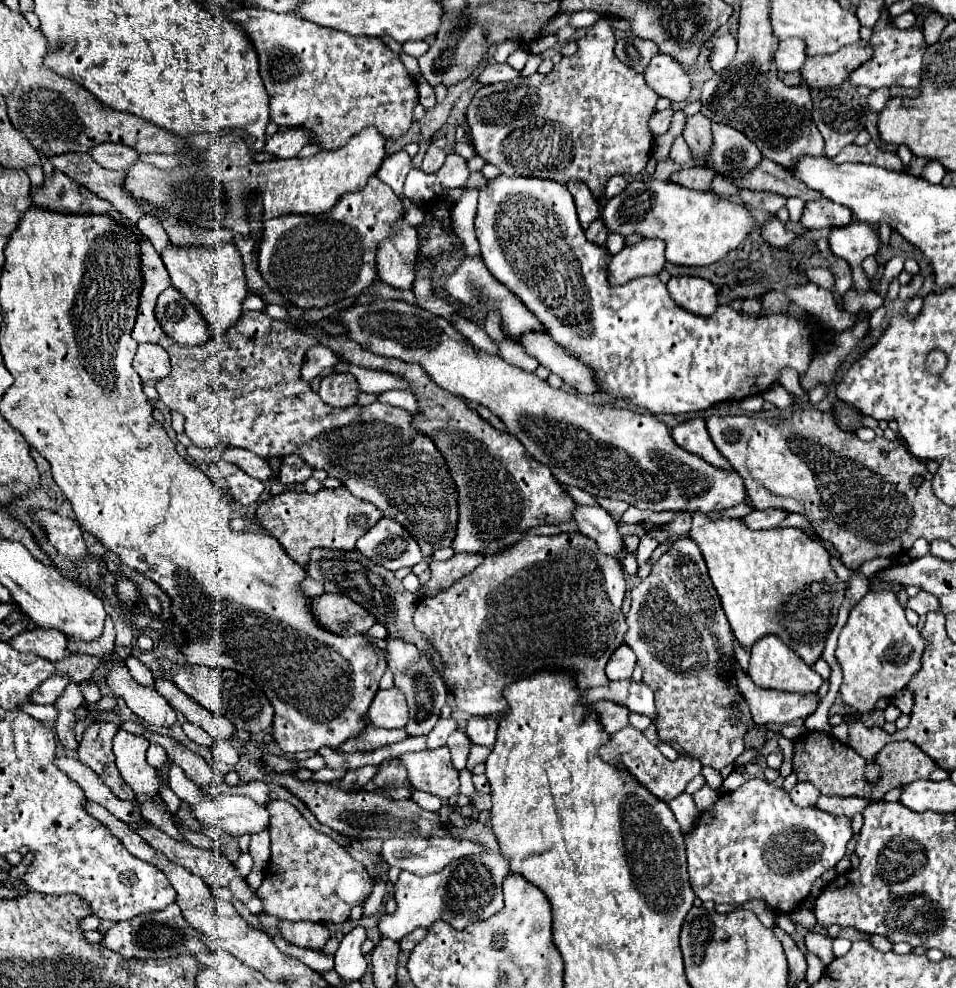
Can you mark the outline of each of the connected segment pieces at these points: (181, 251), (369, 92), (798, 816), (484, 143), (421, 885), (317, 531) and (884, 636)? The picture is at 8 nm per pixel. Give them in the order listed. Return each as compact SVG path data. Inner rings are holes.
M233 242L213 246L213 248L169 244L161 252L161 258L171 276L171 284L199 308L203 318L209 322L213 336L225 334L239 320L241 304L249 290L245 284L243 260Z
M207 4L217 16L225 16L233 22L239 22L249 34L257 56L259 72L269 94L271 120L277 126L287 128L307 128L315 132L315 142L325 148L341 148L351 136L361 132L365 126L375 126L385 138L399 138L409 130L413 106L419 100L417 84L413 76L405 70L399 60L399 54L391 52L379 38L369 36L351 36L333 28L317 26L309 20L303 20L293 14L277 14L269 10L243 8L239 12L227 12L213 4Z
M751 778L747 780L745 784L741 784L735 792L727 792L727 794L721 794L719 800L713 804L711 810L707 812L701 812L699 820L697 820L697 826L693 828L693 832L685 834L685 844L687 844L687 864L689 864L689 882L691 882L691 888L695 892L695 896L699 900L711 900L715 904L733 904L733 906L741 906L743 902L747 900L759 900L763 902L765 906L769 906L771 910L775 912L783 912L783 914L789 914L791 910L795 910L801 902L805 902L809 890L811 890L811 884L829 868L835 868L835 864L845 856L845 850L847 850L847 842L851 840L853 836L853 830L851 830L851 820L847 816L833 816L829 812L823 812L815 806L807 806L807 808L797 808L791 804L789 800L789 794L783 790L783 788L777 788L773 784L769 784L767 780L761 780L761 778Z
M601 18L577 40L577 54L563 58L549 74L533 74L477 90L467 108L467 124L471 128L477 154L485 162L495 164L505 176L535 176L561 184L571 178L581 180L589 186L595 198L601 196L603 186L611 176L637 176L643 172L649 162L649 148L653 142L647 122L655 112L659 96L647 86L643 74L633 72L633 68L627 68L615 58L613 32L615 30L609 20Z
M475 854L453 860L441 872L429 876L415 876L409 872L401 872L397 882L393 884L393 894L397 900L397 910L393 914L383 914L379 918L381 936L399 942L415 928L429 928L437 920L451 924L455 930L463 930L469 924L479 920L487 920L503 908L503 892L501 884L509 874L507 860L497 854Z
M345 486L339 488L321 488L315 494L307 492L283 492L271 496L257 508L257 522L269 530L273 538L281 542L291 560L305 564L311 548L323 546L333 550L353 550L355 542L367 534L381 518L381 512L365 502L355 498Z
M893 590L867 592L849 612L849 620L839 634L837 660L843 668L841 698L857 712L871 712L879 698L891 700L921 670L921 658L927 650L925 638L905 618Z

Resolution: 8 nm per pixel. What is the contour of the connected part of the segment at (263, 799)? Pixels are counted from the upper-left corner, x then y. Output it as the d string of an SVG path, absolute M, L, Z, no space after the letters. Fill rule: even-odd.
M251 780L251 782L243 784L243 786L239 786L239 788L237 788L237 794L243 794L243 796L253 798L253 800L255 800L257 804L261 804L263 808L267 808L269 802L271 802L271 798L269 798L269 788L267 788L267 784L261 782L261 780Z

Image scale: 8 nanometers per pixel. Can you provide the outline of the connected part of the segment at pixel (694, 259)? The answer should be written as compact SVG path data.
M649 180L645 182L631 182L627 188L609 200L601 212L607 228L611 232L619 232L623 236L629 234L641 234L643 238L661 238L667 244L667 260L673 264L683 264L683 266L709 266L727 256L729 250L739 248L739 244L757 228L753 214L741 206L733 204L713 192L693 192L689 188L677 186L673 182L663 182L663 180Z

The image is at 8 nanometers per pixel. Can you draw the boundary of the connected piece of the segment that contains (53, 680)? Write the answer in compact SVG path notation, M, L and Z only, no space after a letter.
M67 674L51 676L49 680L45 680L45 684L41 684L41 688L37 688L37 692L33 694L33 702L37 702L37 704L55 704L71 682L73 682L73 678L67 676Z

